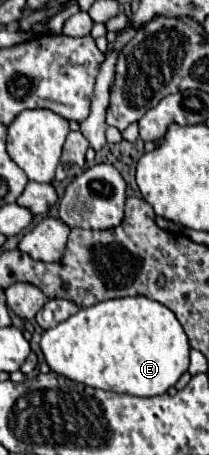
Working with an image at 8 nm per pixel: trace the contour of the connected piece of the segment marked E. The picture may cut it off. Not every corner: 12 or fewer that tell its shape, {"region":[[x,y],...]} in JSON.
{"region":[[145,296],[41,336],[49,368],[129,396],[187,372],[175,314]]}

